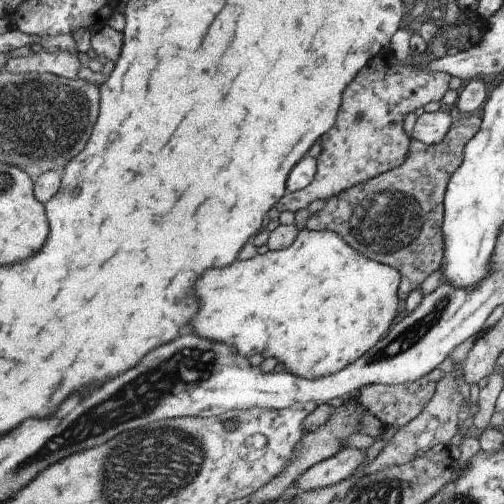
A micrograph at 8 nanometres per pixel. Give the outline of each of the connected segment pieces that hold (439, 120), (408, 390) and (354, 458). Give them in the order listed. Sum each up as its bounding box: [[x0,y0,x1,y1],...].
[[411,109,452,145],[357,366,442,430],[294,447,365,492]]

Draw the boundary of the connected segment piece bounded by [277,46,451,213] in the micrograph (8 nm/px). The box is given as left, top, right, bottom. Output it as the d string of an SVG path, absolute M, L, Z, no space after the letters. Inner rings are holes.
M389 46L374 54L357 78L343 90L337 120L317 140L320 150L311 182L305 188L279 198L277 210L294 213L312 200L327 200L355 183L399 166L406 157L410 141L402 128L405 115L428 102L440 102L450 77L441 71L422 71L413 63L397 63Z

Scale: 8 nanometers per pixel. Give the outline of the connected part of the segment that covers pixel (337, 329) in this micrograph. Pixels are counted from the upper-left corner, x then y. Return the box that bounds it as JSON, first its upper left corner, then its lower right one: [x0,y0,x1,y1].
[189,228,399,379]

